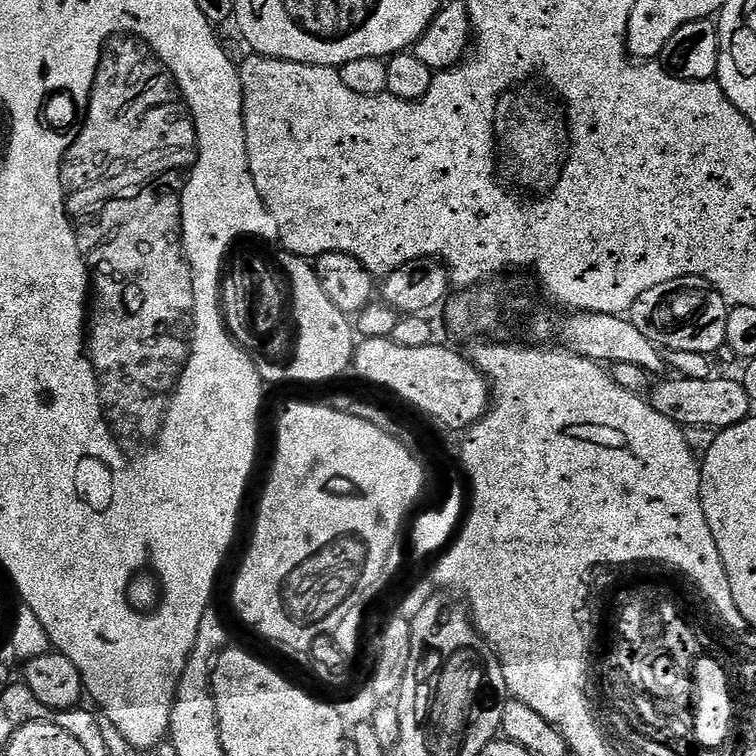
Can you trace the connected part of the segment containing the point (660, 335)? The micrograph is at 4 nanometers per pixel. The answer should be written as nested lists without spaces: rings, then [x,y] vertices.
[[[687,276],[674,282],[662,282],[654,290],[646,290],[634,302],[630,319],[650,342],[672,352],[689,352],[692,356],[708,356],[726,345],[726,318],[730,305],[703,276]]]

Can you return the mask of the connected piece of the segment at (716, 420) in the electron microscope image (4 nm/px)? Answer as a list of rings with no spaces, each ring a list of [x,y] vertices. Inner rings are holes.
[[[688,376],[685,380],[668,379],[661,379],[651,389],[650,403],[654,410],[658,410],[658,414],[666,414],[666,418],[670,418],[685,429],[723,430],[753,415],[754,402],[739,379],[727,380],[724,376],[718,377],[717,380],[707,380],[704,376]]]

